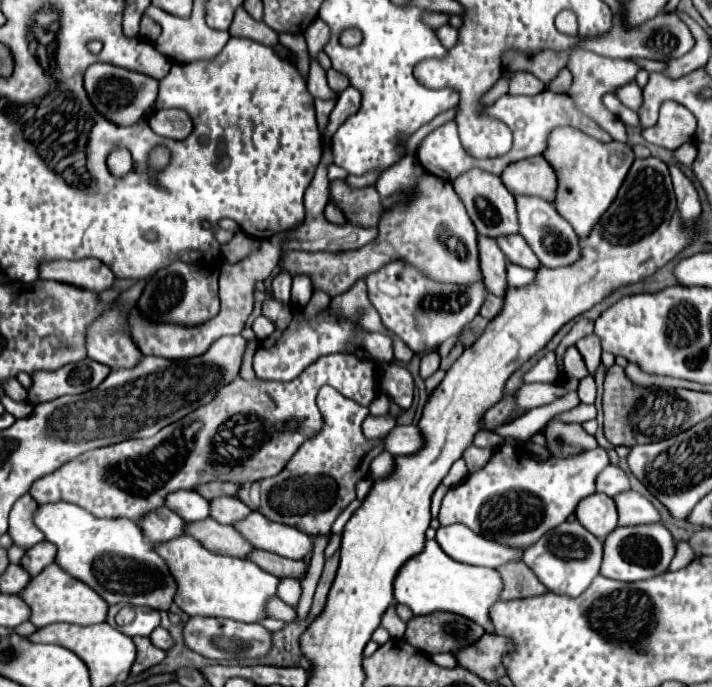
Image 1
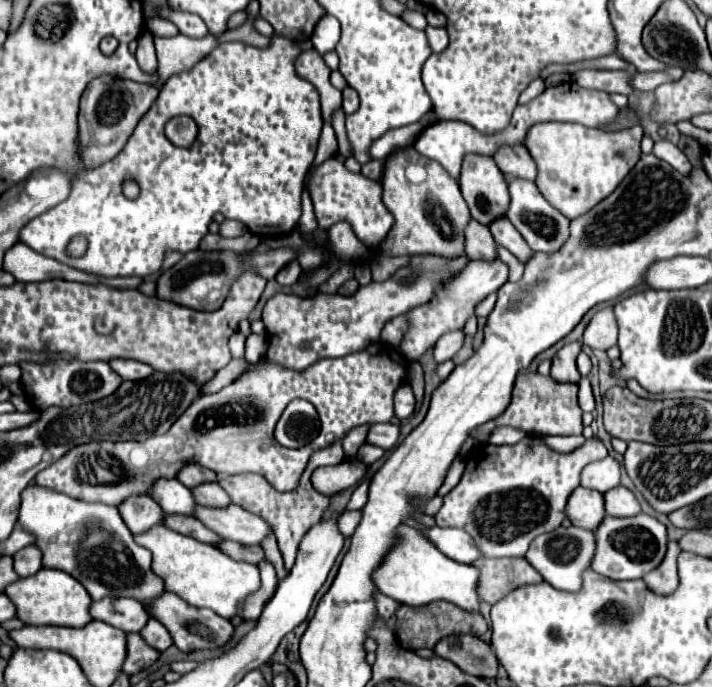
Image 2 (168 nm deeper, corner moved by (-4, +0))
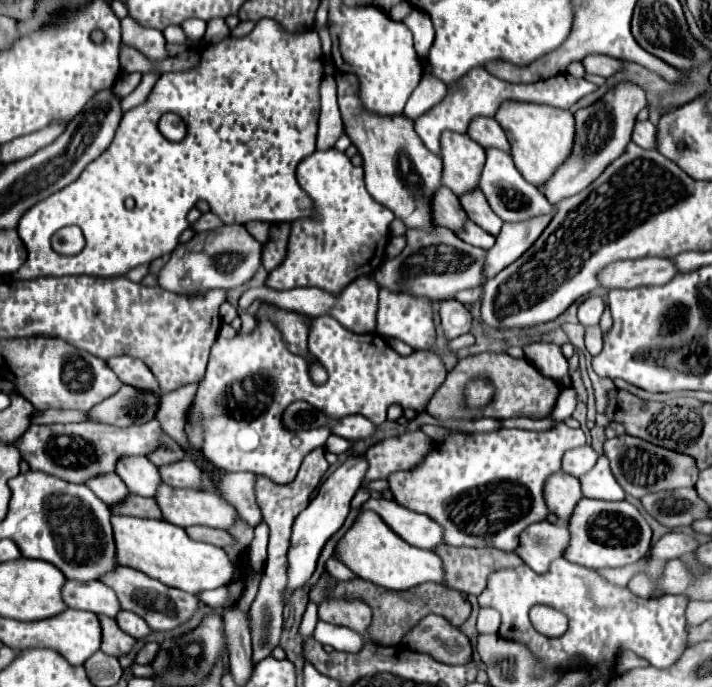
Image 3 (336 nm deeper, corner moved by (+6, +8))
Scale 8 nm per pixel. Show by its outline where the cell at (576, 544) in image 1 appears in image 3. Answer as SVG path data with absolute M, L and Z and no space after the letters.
M540 521L530 525L520 535L520 545L516 553L522 561L536 573L546 573L554 559L560 559L570 543L570 531L566 525L552 525Z

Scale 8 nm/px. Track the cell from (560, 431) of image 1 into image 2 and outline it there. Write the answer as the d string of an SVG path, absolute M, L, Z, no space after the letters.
M538 371L520 373L514 383L514 393L508 409L499 417L472 431L472 437L487 443L496 427L512 426L526 433L540 435L582 435L582 411L578 407L578 385L558 383L552 377L544 377Z

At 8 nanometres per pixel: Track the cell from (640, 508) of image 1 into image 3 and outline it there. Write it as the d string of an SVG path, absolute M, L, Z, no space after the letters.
M600 455L596 467L580 479L582 483L582 495L590 499L602 499L602 501L622 501L626 495L622 487L618 485L616 477L610 471L610 461Z

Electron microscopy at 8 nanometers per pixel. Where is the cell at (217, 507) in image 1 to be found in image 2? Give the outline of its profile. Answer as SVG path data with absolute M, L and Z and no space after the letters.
M204 483L204 487L194 487L190 491L194 493L194 501L198 505L210 505L210 507L230 505L228 493L218 483Z

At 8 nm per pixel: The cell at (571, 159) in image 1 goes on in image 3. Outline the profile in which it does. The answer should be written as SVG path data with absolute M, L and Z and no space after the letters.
M508 101L496 113L496 121L508 135L508 141L512 147L510 153L518 171L534 187L546 185L546 181L552 179L558 167L564 165L566 159L572 155L576 127L574 127L574 115L570 111L556 109L556 107L552 109L544 105L532 105L532 103Z

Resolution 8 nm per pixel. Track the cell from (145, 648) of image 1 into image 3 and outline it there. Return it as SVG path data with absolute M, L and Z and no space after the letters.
M100 615L98 619L100 619L100 625L102 625L102 647L100 649L106 655L112 655L112 657L128 655L132 651L132 647L136 645L136 639L130 637L130 635L126 635L118 627L116 619L104 617L104 615Z

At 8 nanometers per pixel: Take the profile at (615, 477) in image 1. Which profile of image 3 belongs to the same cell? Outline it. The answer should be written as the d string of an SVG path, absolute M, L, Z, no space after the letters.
M590 445L576 447L572 451L566 451L562 471L572 477L582 477L596 465L596 461L598 461L598 453Z

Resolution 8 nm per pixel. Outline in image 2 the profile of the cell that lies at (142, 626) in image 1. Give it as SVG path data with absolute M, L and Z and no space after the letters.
M128 597L92 601L90 615L92 615L92 619L110 623L112 627L118 627L126 633L140 631L148 621L148 613L142 607L142 603L128 599Z

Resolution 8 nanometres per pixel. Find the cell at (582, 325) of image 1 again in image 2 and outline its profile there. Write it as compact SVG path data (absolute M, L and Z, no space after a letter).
M570 343L570 345L564 345L552 357L550 375L558 383L578 383L580 381L580 373L576 369L576 357L578 357L578 353L580 353L580 345L578 343Z

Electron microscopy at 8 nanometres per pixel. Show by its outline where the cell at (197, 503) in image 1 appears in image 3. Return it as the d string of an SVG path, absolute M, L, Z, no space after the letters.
M146 457L120 459L120 467L116 467L116 473L122 477L128 489L140 497L156 497L162 483L158 467Z

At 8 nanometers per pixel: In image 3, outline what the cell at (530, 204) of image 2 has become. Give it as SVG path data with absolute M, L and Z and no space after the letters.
M488 149L486 151L486 165L480 177L480 191L486 195L492 211L502 219L502 221L510 221L510 223L520 223L520 221L528 221L532 217L538 215L550 215L552 213L552 205L546 199L546 195L536 189L534 185L530 185L520 171L516 169L512 157L508 153L496 151L496 149Z

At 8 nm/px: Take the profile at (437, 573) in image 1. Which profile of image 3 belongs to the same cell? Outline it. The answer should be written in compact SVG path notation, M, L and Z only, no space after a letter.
M364 511L358 515L350 531L340 539L336 545L334 555L350 569L354 571L360 579L372 581L374 585L380 585L384 589L392 591L406 591L410 587L422 585L422 583L440 583L446 585L444 579L444 565L442 559L426 549L412 547L404 539L400 539L384 521L380 515L372 511Z

